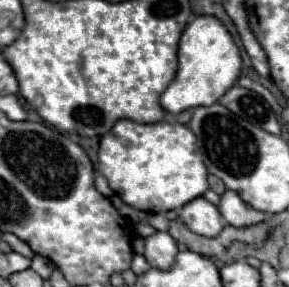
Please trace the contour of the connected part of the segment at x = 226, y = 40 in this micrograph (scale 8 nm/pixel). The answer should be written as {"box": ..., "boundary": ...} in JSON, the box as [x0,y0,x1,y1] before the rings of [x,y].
{"box":[160,16,240,116],"boundary":[[[198,16],[186,26],[178,46],[178,70],[174,80],[160,96],[160,106],[176,116],[188,108],[216,104],[228,88],[232,88],[240,76],[240,54],[224,24],[212,16]]]}

